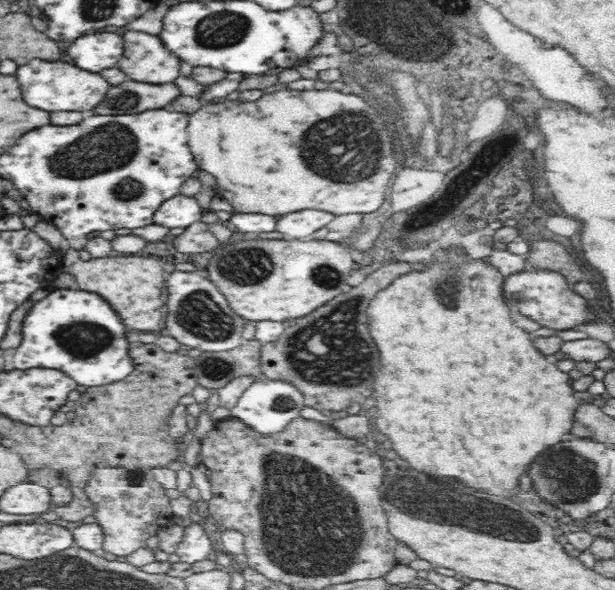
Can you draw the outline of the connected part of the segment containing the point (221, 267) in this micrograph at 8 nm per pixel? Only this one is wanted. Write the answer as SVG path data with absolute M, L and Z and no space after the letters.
M258 238L257 241L229 243L216 249L215 255L206 265L208 278L225 296L233 311L246 318L247 321L278 321L292 320L303 317L317 309L317 305L325 305L341 292L348 292L352 287L347 283L349 273L354 269L349 249L343 243L325 239L309 239L309 241L283 241L283 239Z

